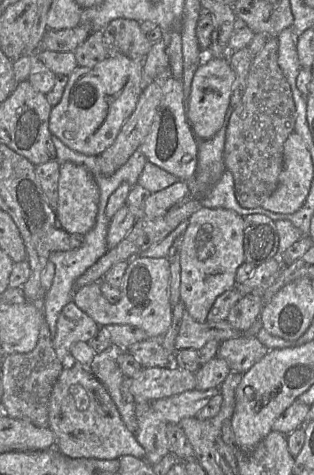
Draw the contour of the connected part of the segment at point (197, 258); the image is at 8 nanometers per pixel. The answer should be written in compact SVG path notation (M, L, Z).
M201 207L188 219L180 255L180 300L197 322L207 321L216 298L237 285L236 271L245 262L243 228L243 217L231 209Z

